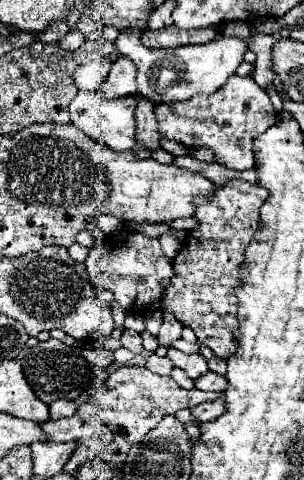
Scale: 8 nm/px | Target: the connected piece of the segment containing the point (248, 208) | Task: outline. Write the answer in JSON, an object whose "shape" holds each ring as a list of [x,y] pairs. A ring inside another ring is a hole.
{"shape":[[[231,180],[225,186],[217,186],[213,196],[197,198],[195,218],[199,220],[199,226],[189,232],[173,260],[175,276],[163,296],[167,310],[171,310],[183,326],[189,326],[201,344],[209,346],[222,359],[229,358],[236,350],[233,326],[237,326],[237,298],[233,288],[239,284],[245,248],[259,228],[259,208],[267,196],[269,192],[261,186]]]}

